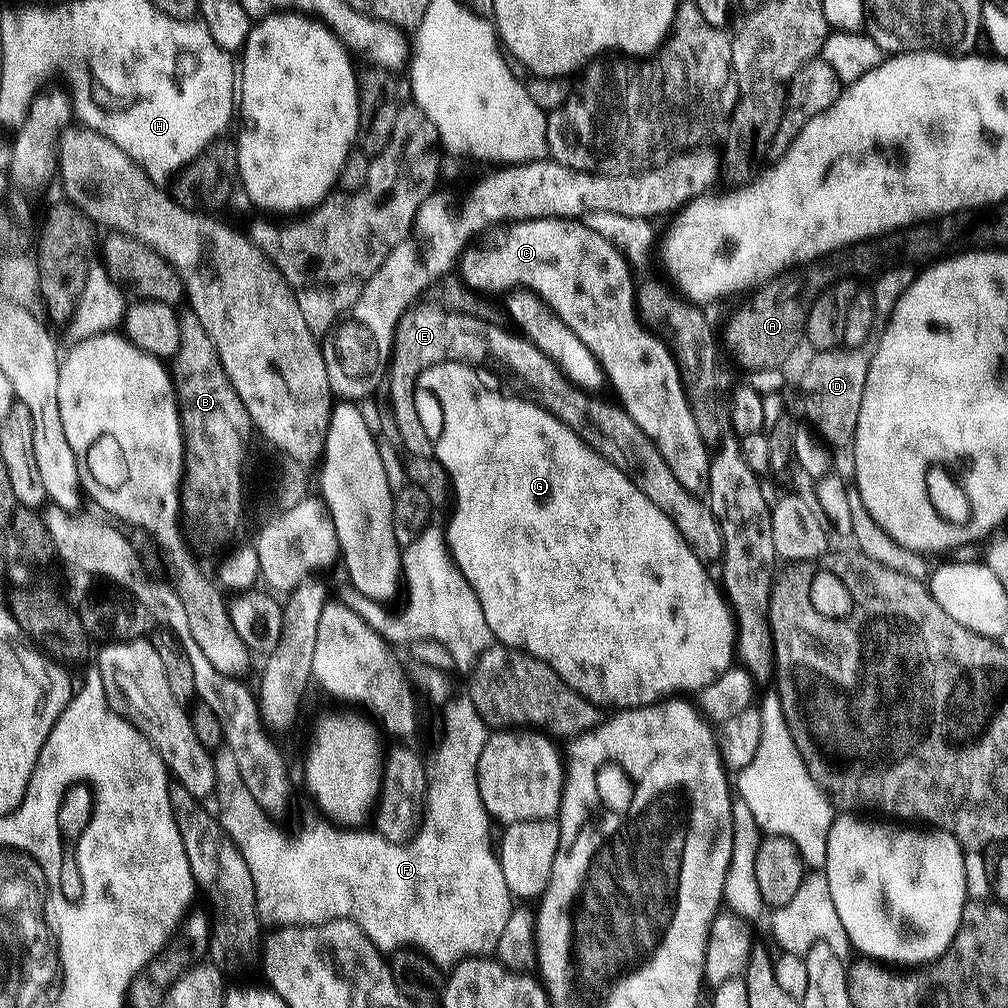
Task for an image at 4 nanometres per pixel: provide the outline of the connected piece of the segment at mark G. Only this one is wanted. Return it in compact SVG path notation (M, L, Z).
M462 360L438 362L422 370L419 387L433 392L440 407L440 437L437 435L434 440L434 456L452 483L453 496L452 517L446 527L447 552L456 571L474 590L493 637L507 648L528 652L549 664L566 686L585 696L591 704L617 704L615 707L620 710L642 708L677 694L688 694L684 692L699 693L700 689L733 667L737 634L734 613L721 585L708 577L705 561L684 541L671 518L662 514L662 510L658 510L658 506L654 506L654 502L650 502L634 482L630 482L617 464L597 452L583 436L563 424L547 408L531 399L519 400L516 396L503 396L484 388L479 374L472 368L475 367L471 363Z

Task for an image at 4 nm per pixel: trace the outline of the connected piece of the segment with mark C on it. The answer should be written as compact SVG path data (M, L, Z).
M542 218L541 220L505 222L499 226L489 227L487 231L479 237L479 240L480 245L478 245L477 248L475 248L475 246L469 246L460 253L458 276L460 280L463 281L465 288L476 294L483 294L482 292L508 292L511 288L526 288L522 290L527 290L531 295L540 297L540 299L547 304L548 309L558 317L561 325L563 325L565 329L568 327L569 330L592 351L589 352L591 359L597 360L598 363L600 363L600 367L604 370L607 383L609 385L613 384L613 386L616 387L616 392L620 395L621 400L619 400L619 403L622 405L624 411L627 412L628 417L646 434L646 438L650 438L654 442L654 446L662 454L666 466L670 466L670 471L674 473L674 478L678 478L678 482L682 482L682 486L686 486L688 492L697 494L703 493L708 486L710 448L702 438L702 434L698 434L698 422L694 422L694 414L688 405L688 399L684 393L684 385L680 383L680 368L676 365L672 351L668 349L667 344L664 343L663 339L661 339L657 333L653 332L651 328L645 325L644 321L640 318L640 313L636 310L636 290L630 270L632 268L624 252L576 218Z

